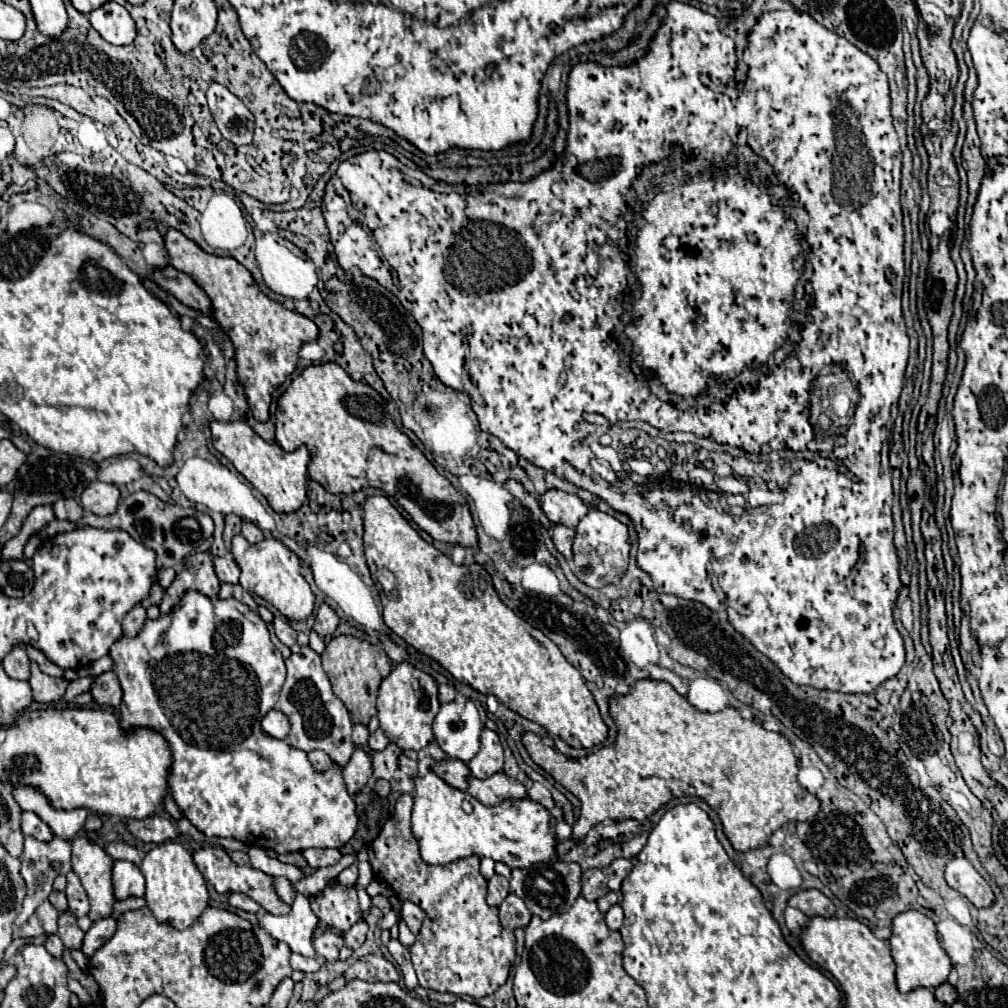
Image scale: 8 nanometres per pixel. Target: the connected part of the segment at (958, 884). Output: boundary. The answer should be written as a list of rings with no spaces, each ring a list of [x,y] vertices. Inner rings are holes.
[[[953,859],[945,867],[947,883],[965,895],[977,909],[991,907],[995,903],[995,895],[989,883],[977,873],[977,869],[967,859]]]

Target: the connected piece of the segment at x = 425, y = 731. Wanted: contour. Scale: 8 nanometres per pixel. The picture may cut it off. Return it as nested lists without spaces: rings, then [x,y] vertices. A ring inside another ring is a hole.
[[[409,663],[393,665],[391,673],[381,681],[377,695],[379,725],[389,737],[389,741],[399,745],[401,749],[415,749],[415,751],[423,749],[429,741],[433,741],[431,723],[437,713],[439,713],[439,701],[435,679]]]

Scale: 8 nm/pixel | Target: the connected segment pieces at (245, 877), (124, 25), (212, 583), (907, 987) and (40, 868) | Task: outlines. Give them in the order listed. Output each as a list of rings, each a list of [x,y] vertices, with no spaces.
[[[201,847],[201,849],[197,849],[193,853],[193,863],[201,871],[201,875],[217,889],[217,893],[229,893],[229,891],[245,893],[251,899],[255,899],[267,913],[273,913],[273,915],[283,915],[283,911],[289,911],[289,905],[285,905],[285,903],[281,903],[277,899],[275,889],[273,889],[273,879],[269,875],[265,875],[263,871],[253,869],[249,865],[245,865],[245,867],[235,865],[229,859],[229,855],[227,855],[225,849],[221,849],[221,847]]]
[[[107,1],[89,13],[89,23],[111,45],[129,45],[135,39],[135,21],[129,11],[115,1]]]
[[[197,553],[185,561],[183,569],[177,573],[175,581],[163,595],[163,601],[159,605],[161,615],[167,615],[179,603],[185,591],[199,591],[209,599],[217,599],[219,579],[215,575],[213,559],[209,553]]]
[[[919,911],[899,913],[893,919],[893,935],[889,939],[889,945],[891,945],[893,959],[897,963],[897,985],[901,993],[909,993],[917,987],[935,989],[947,981],[953,965],[937,939],[935,923],[927,915]]]
[[[25,837],[25,849],[21,855],[21,875],[27,883],[27,899],[23,903],[23,911],[17,915],[15,919],[15,929],[21,929],[23,923],[27,923],[27,919],[33,915],[35,907],[39,907],[39,903],[43,899],[47,899],[47,895],[53,891],[53,881],[57,875],[67,875],[71,871],[71,841],[63,839],[63,837],[53,837],[51,841],[43,843],[37,841],[35,837]]]

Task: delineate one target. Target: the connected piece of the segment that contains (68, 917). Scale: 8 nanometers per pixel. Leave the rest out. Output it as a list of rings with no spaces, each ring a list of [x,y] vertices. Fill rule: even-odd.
[[[67,909],[59,915],[59,931],[57,935],[61,937],[61,941],[65,943],[67,949],[79,949],[83,943],[83,931],[77,925],[77,919],[73,917],[73,913]]]

